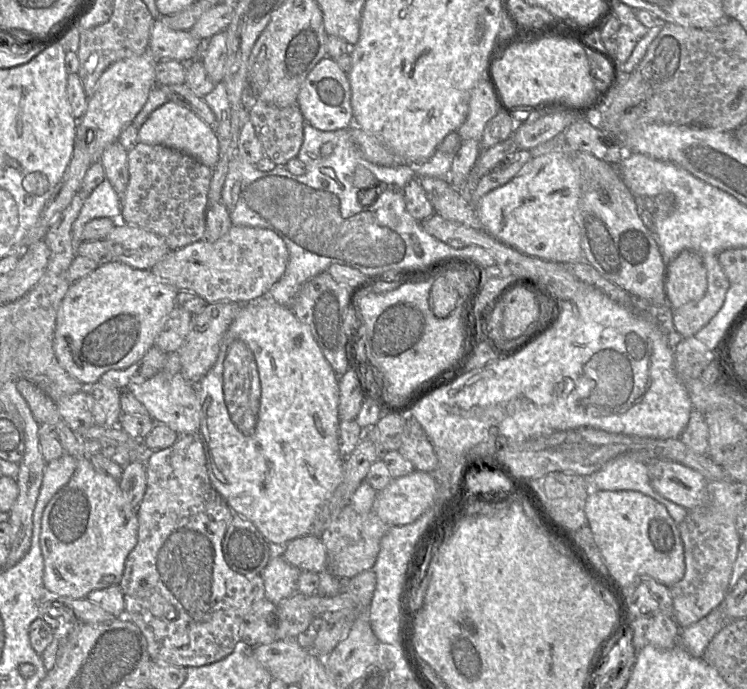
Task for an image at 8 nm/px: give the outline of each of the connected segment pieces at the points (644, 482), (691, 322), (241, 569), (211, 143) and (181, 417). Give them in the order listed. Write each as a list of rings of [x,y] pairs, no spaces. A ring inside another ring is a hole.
[[[630,454],[618,455],[590,476],[584,477],[588,479],[590,490],[632,490],[653,498],[667,509],[677,525],[687,515],[687,509],[664,498],[654,490],[650,483],[647,463],[633,459]]]
[[[701,255],[707,271],[707,290],[700,300],[673,309],[675,330],[688,338],[700,331],[721,309],[730,287],[717,255]]]
[[[234,514],[222,540],[227,565],[243,575],[260,574],[271,556],[270,543],[248,519]]]
[[[167,101],[148,116],[138,129],[138,141],[182,151],[212,169],[219,158],[220,144],[215,131],[194,112],[173,101]]]
[[[160,370],[153,377],[145,379],[141,383],[130,383],[125,390],[131,392],[135,398],[147,409],[149,416],[159,423],[164,423],[177,432],[180,436],[198,432],[200,423],[200,404],[195,385],[189,382],[181,372],[170,375]]]

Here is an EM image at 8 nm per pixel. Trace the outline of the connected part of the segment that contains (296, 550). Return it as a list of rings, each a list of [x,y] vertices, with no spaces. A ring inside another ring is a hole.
[[[305,535],[282,548],[283,558],[301,571],[319,573],[327,568],[327,553],[319,536]]]

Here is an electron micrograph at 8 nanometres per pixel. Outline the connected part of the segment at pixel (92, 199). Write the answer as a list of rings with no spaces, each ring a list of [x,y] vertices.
[[[105,179],[101,184],[99,184],[86,198],[80,213],[72,226],[72,246],[75,251],[75,256],[77,249],[82,242],[83,229],[86,223],[95,218],[109,218],[111,220],[119,221],[122,212],[122,199],[114,190],[111,183]]]

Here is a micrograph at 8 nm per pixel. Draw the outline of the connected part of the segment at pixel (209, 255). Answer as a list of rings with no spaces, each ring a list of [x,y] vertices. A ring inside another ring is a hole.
[[[233,225],[229,231],[217,241],[210,242],[200,240],[182,248],[171,250],[166,257],[155,264],[150,271],[159,279],[171,284],[178,290],[194,292],[208,303],[247,303],[269,295],[271,287],[284,274],[288,257],[289,254],[285,242],[273,230]]]

